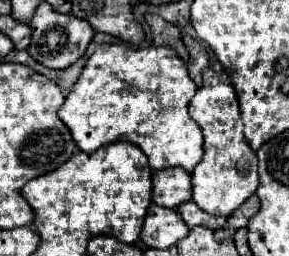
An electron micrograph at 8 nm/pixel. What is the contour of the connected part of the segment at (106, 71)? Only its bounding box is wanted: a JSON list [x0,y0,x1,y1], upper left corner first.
[59,44,203,172]

